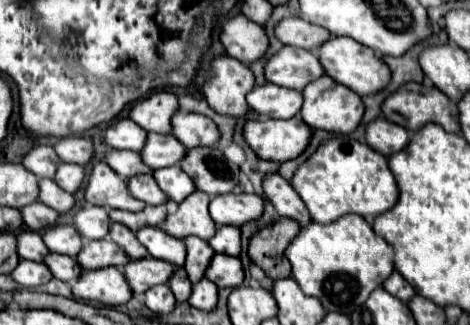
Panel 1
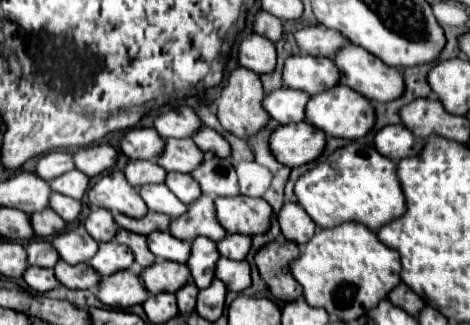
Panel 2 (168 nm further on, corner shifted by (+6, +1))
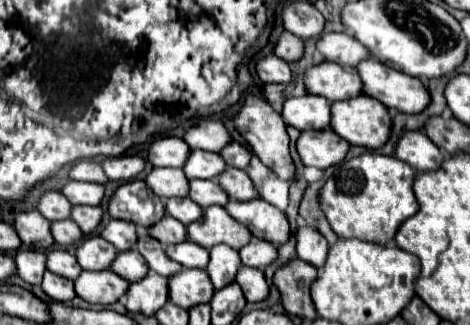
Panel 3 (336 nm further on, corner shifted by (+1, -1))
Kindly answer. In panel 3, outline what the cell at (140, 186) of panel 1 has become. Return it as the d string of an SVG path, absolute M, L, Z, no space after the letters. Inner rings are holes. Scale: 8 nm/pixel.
M171 197L171 199L167 199L165 207L167 207L167 213L171 217L179 219L183 225L195 223L203 215L203 209L189 197Z

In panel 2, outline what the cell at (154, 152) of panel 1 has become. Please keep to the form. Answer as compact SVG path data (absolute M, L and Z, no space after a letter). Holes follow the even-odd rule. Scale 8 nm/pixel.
M164 139L162 153L156 163L166 171L190 173L194 165L202 161L202 151L192 143L192 139Z

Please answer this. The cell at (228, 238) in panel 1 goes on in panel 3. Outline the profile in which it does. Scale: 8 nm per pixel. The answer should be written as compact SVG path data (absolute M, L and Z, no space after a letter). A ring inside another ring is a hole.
M251 239L251 243L243 247L239 253L241 253L243 265L257 267L257 269L265 269L277 259L277 247L263 239Z

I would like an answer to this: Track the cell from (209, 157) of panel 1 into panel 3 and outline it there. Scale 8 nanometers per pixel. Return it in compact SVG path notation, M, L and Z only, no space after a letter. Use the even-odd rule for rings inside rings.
M227 167L223 171L223 175L217 177L219 185L227 191L227 195L235 201L251 201L257 197L255 193L255 185L251 181L251 177L235 167Z

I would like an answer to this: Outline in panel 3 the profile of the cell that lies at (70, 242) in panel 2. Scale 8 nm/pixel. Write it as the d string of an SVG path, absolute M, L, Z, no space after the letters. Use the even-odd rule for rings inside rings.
M89 237L85 239L77 251L75 251L75 257L79 261L79 265L87 271L103 271L103 269L109 269L111 263L115 261L117 257L117 249L107 243L103 237Z

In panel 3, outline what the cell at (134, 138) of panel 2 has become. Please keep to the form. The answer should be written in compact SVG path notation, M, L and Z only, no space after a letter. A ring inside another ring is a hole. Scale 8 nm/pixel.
M165 137L149 147L149 163L153 167L183 167L191 147L179 137Z

